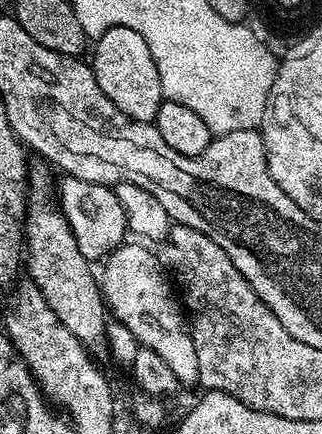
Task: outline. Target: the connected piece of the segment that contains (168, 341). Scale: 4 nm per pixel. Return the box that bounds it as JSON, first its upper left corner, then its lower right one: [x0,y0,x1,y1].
[101,240,199,387]

